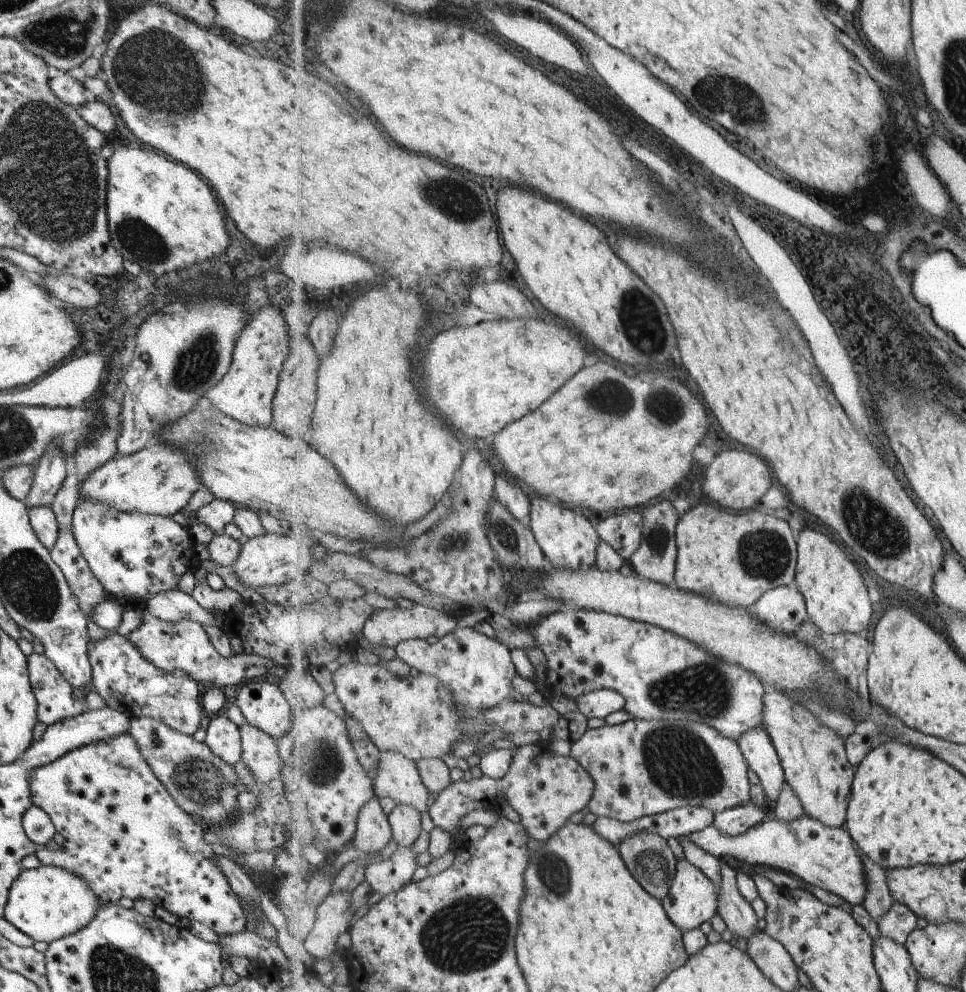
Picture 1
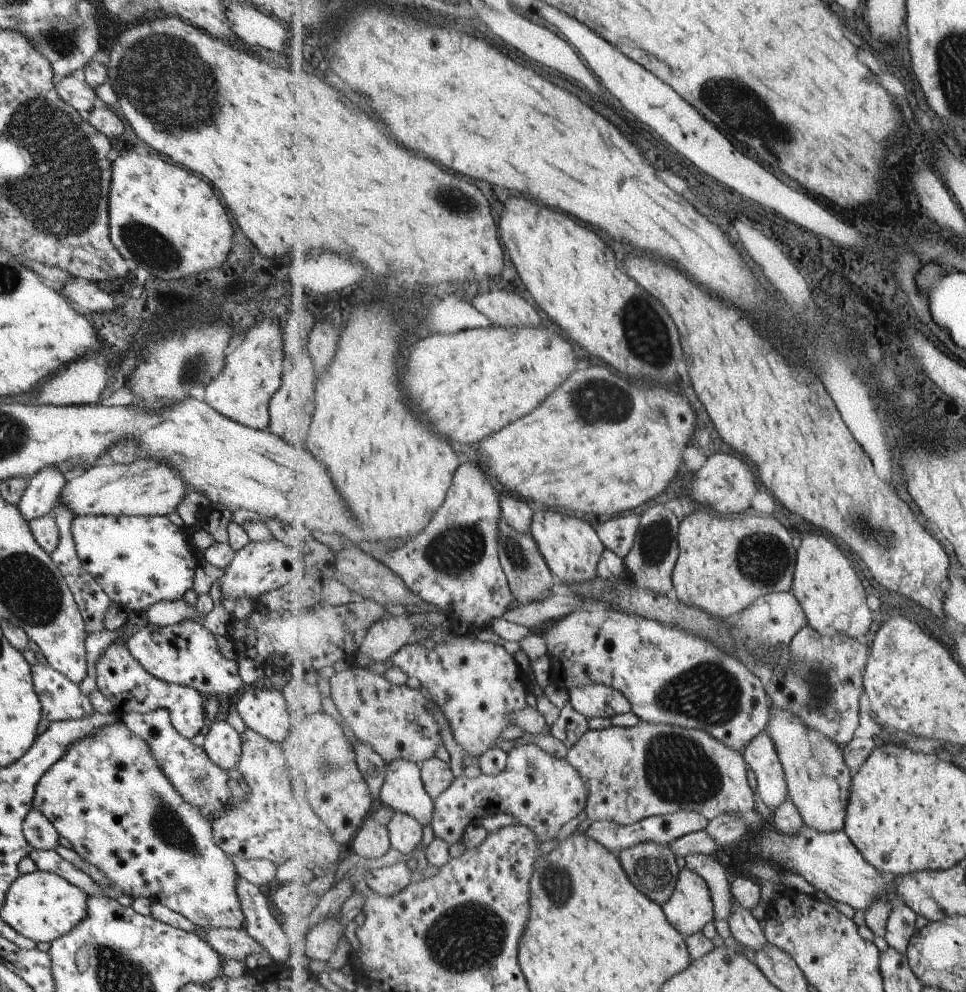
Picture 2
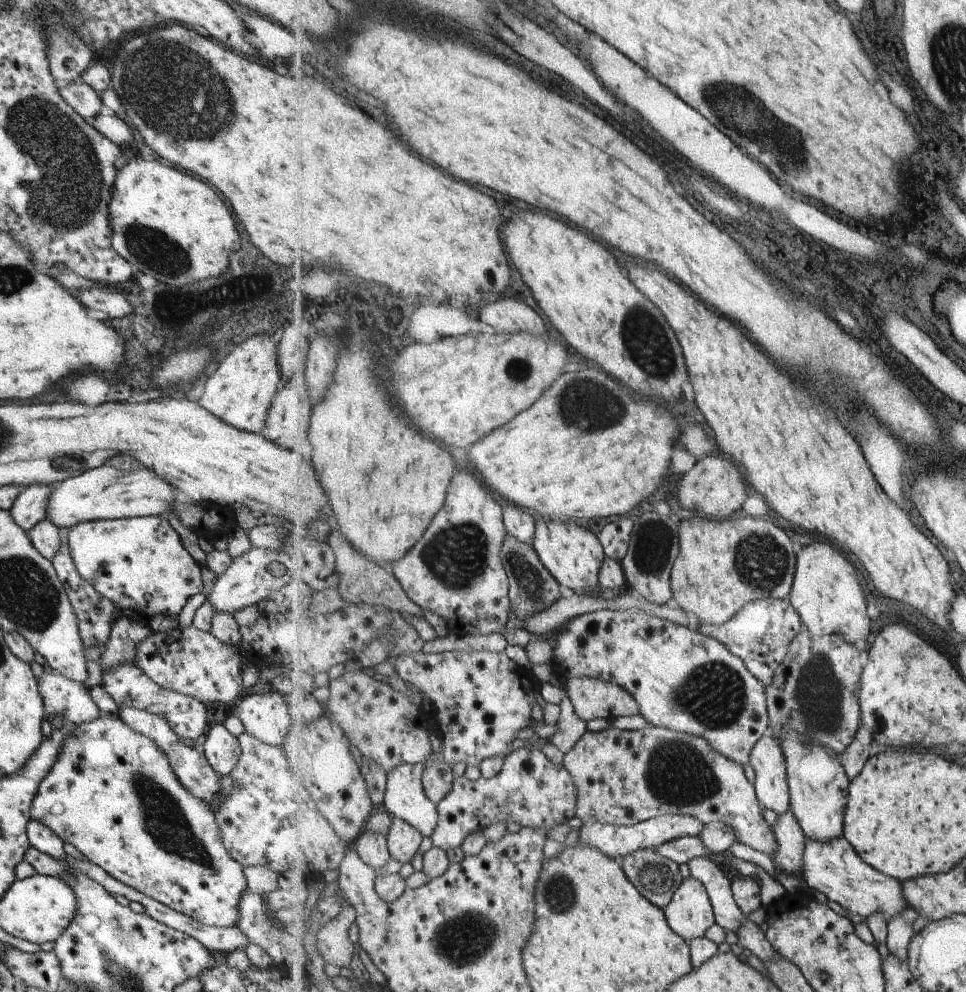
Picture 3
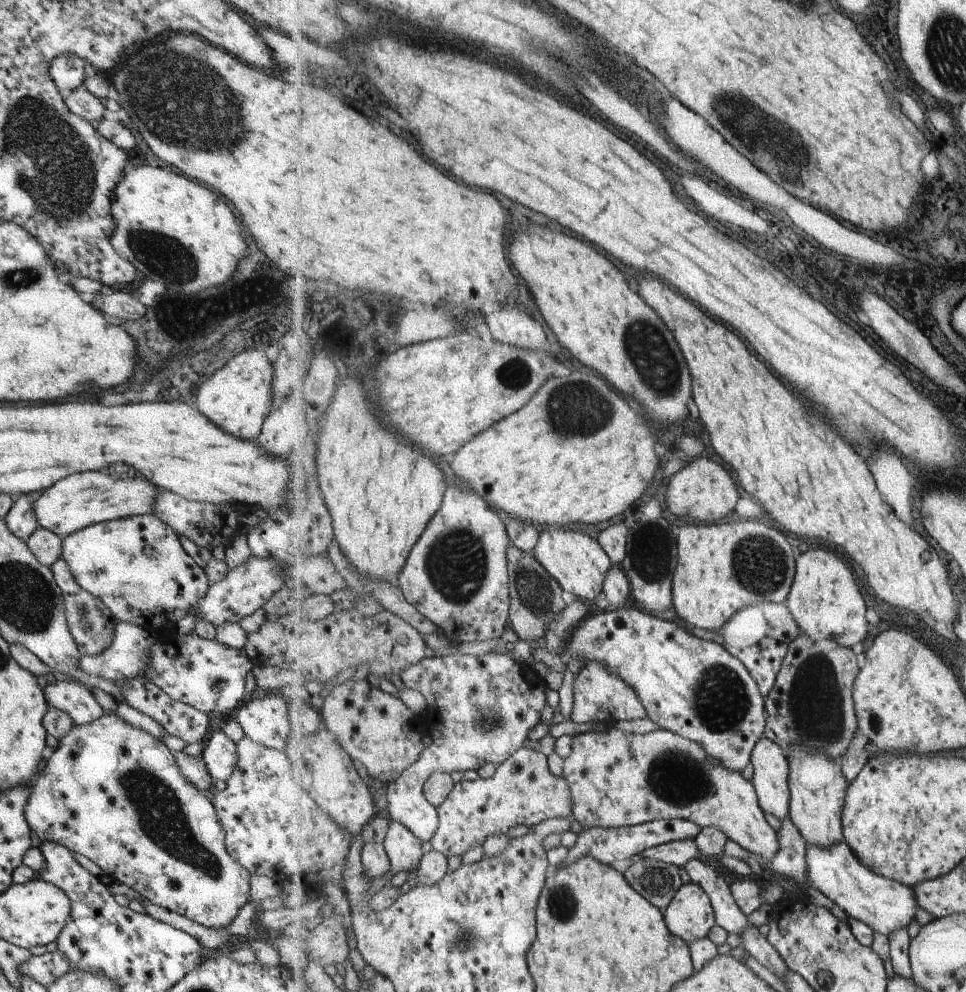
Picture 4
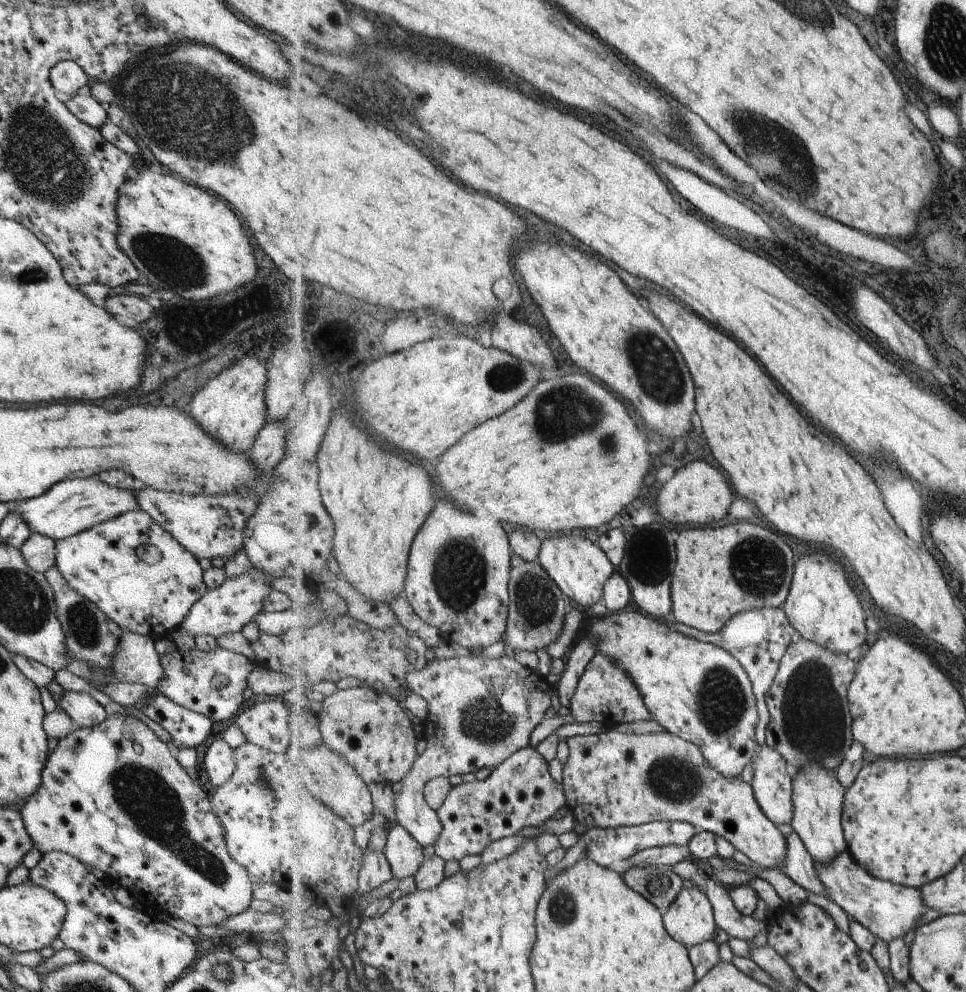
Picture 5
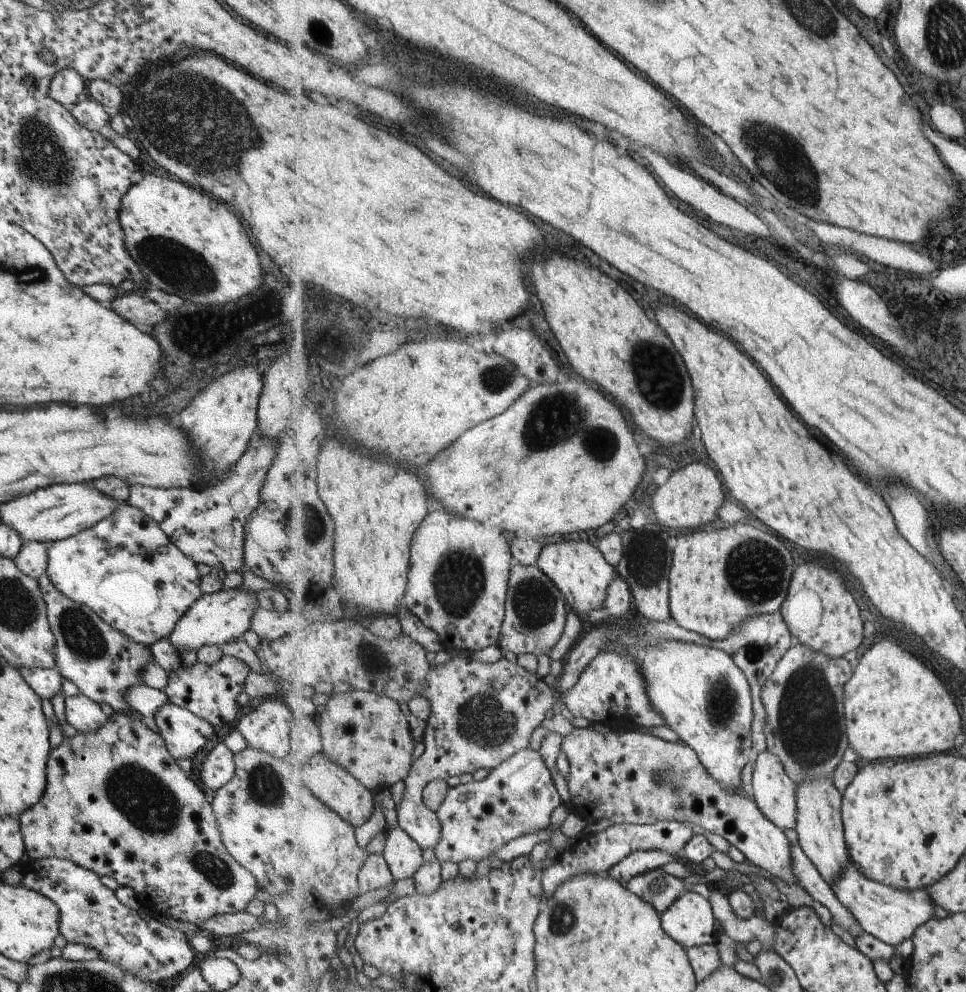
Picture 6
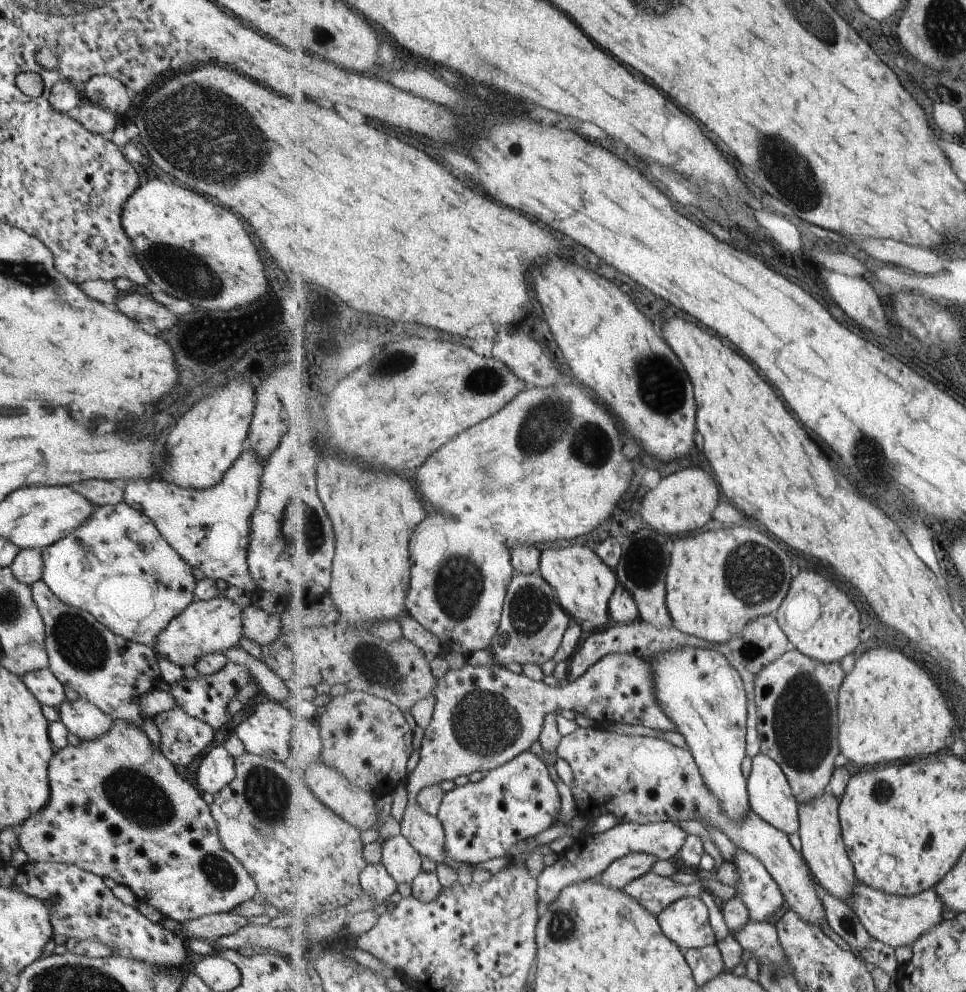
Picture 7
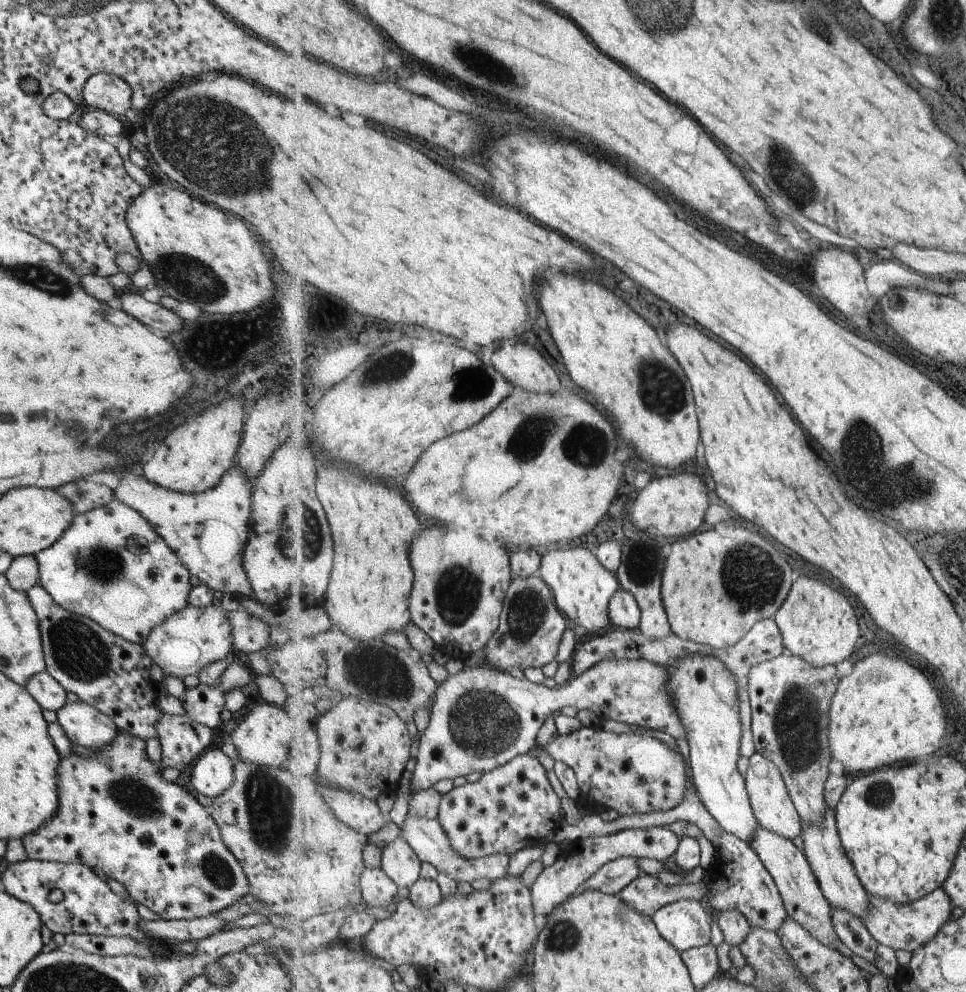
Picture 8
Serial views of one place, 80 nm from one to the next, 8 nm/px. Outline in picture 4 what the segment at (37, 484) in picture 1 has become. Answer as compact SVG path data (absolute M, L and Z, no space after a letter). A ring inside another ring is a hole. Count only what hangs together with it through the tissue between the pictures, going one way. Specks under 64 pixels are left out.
M20 494L13 499L11 508L3 518L8 531L11 531L19 540L26 541L27 537L38 527L32 502L39 494Z

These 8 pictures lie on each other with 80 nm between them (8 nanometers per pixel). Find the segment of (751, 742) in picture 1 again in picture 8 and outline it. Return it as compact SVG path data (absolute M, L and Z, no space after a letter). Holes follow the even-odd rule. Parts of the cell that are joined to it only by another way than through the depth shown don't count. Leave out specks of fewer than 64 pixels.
M756 752L749 758L746 780L752 809L761 825L789 840L802 834L804 825L800 812L793 802L788 784L781 774L780 768L772 760Z

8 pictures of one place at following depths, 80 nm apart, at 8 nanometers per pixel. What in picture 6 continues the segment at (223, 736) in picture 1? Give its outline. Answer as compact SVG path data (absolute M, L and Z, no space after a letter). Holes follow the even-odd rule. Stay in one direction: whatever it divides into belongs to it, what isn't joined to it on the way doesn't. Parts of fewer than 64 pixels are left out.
M218 742L202 760L200 779L203 784L200 788L203 791L206 788L216 791L233 778L233 773L234 762L232 753L222 742Z

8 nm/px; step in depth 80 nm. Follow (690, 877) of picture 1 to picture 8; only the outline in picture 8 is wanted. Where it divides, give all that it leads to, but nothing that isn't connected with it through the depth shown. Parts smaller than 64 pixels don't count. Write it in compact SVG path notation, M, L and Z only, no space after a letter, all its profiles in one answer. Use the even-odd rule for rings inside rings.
M681 899L660 908L652 919L677 950L688 951L711 944L711 918L698 900Z

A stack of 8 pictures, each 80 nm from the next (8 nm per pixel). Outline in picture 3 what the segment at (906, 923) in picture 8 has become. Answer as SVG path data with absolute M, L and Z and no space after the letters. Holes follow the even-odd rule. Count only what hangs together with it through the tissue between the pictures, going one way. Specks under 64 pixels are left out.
M845 835L828 841L807 838L801 876L810 889L822 892L826 899L839 903L851 913L863 916L865 920L872 914L881 913L889 922L910 906L903 882L867 864Z

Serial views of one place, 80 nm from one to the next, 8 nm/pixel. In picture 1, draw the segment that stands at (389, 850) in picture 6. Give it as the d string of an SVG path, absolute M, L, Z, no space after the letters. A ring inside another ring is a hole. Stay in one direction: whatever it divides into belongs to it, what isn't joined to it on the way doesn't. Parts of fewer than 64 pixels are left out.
M397 805L388 817L392 826L392 838L397 846L415 844L415 840L423 832L420 810L411 805Z

